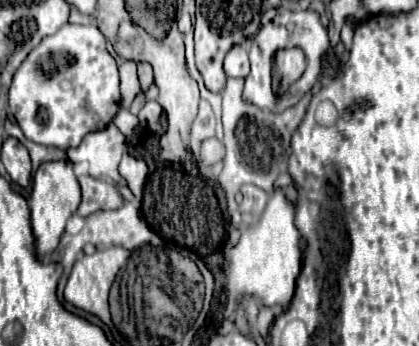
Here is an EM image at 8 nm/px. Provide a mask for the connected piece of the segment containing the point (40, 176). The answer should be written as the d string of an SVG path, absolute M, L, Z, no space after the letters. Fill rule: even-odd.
M50 160L42 162L34 172L30 210L32 210L32 230L36 236L38 256L48 256L56 250L60 236L64 234L66 220L78 210L80 204L80 184L74 174L74 164L70 160Z

